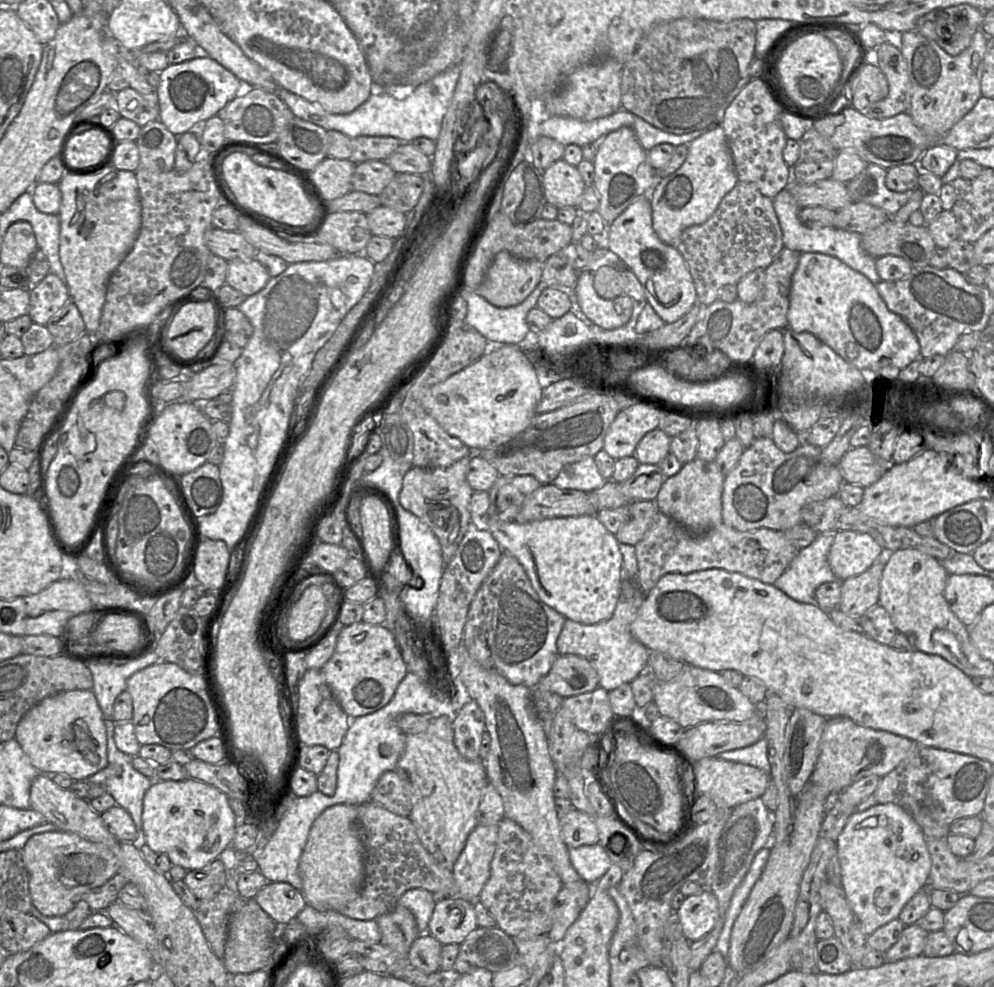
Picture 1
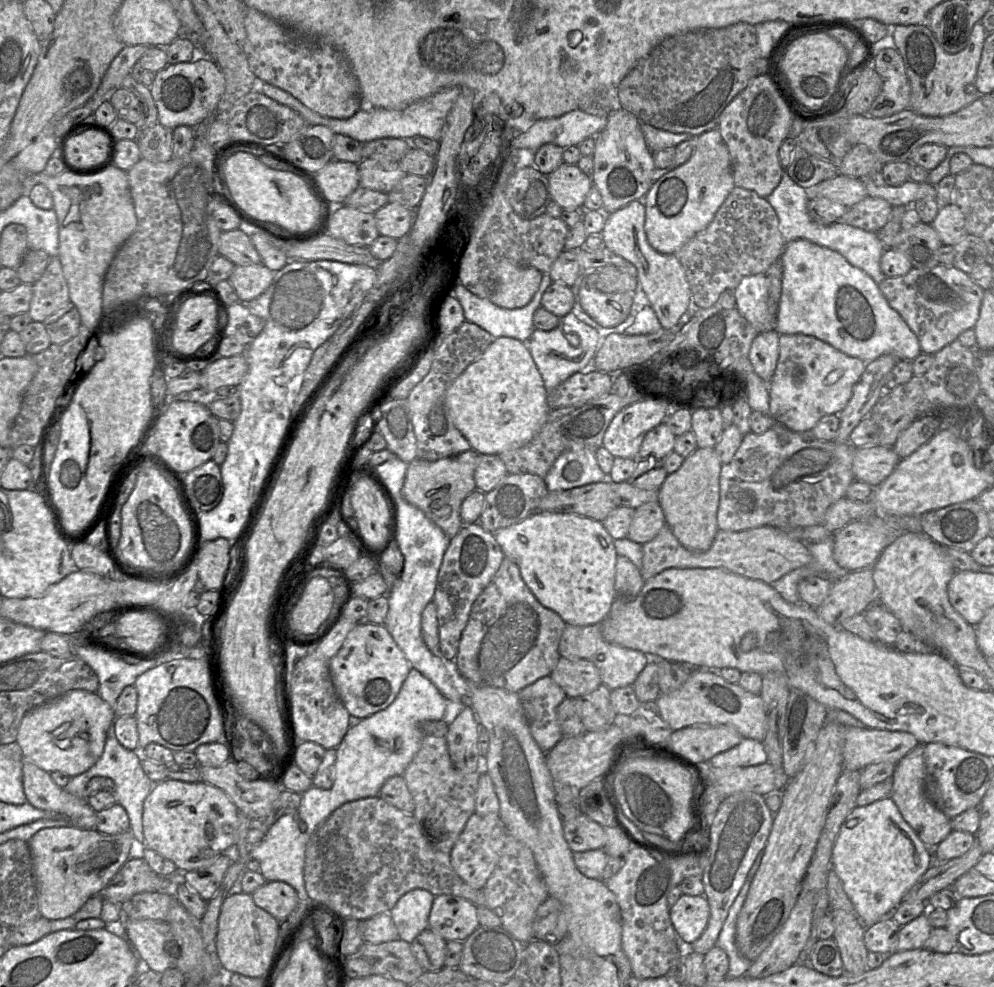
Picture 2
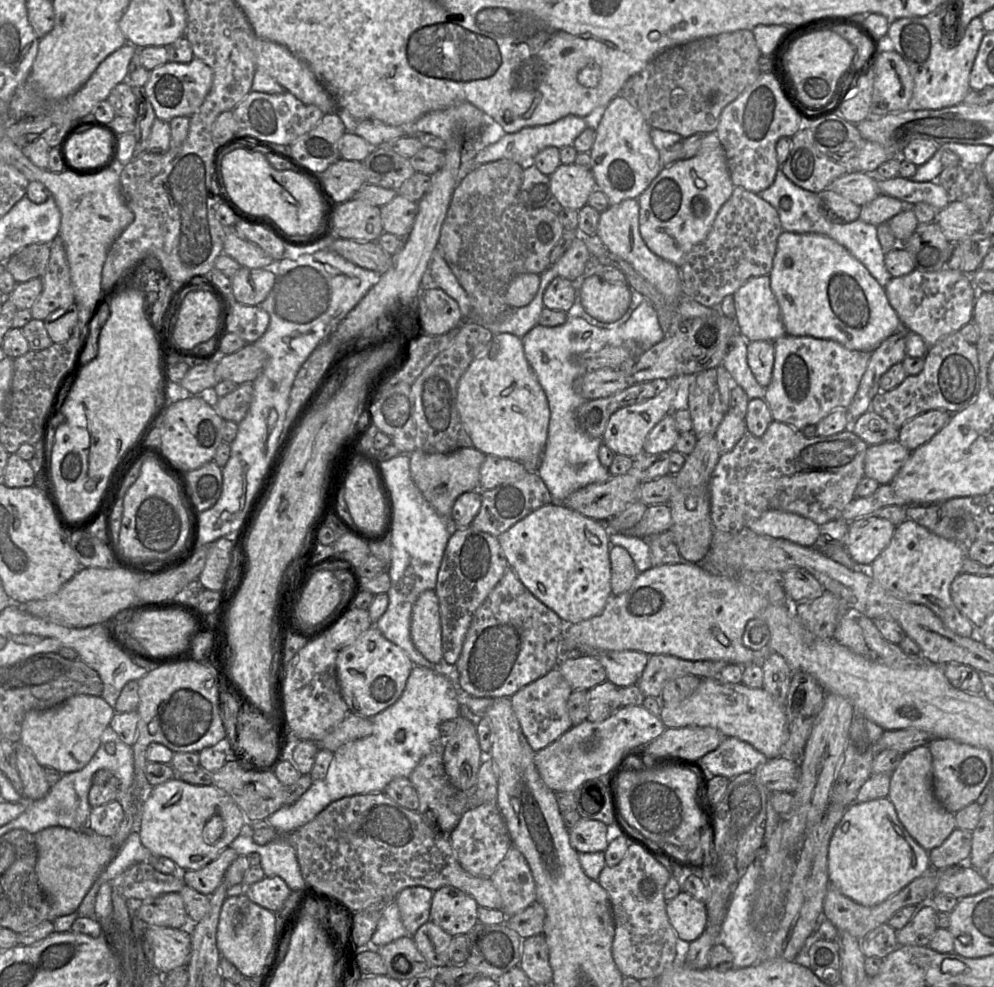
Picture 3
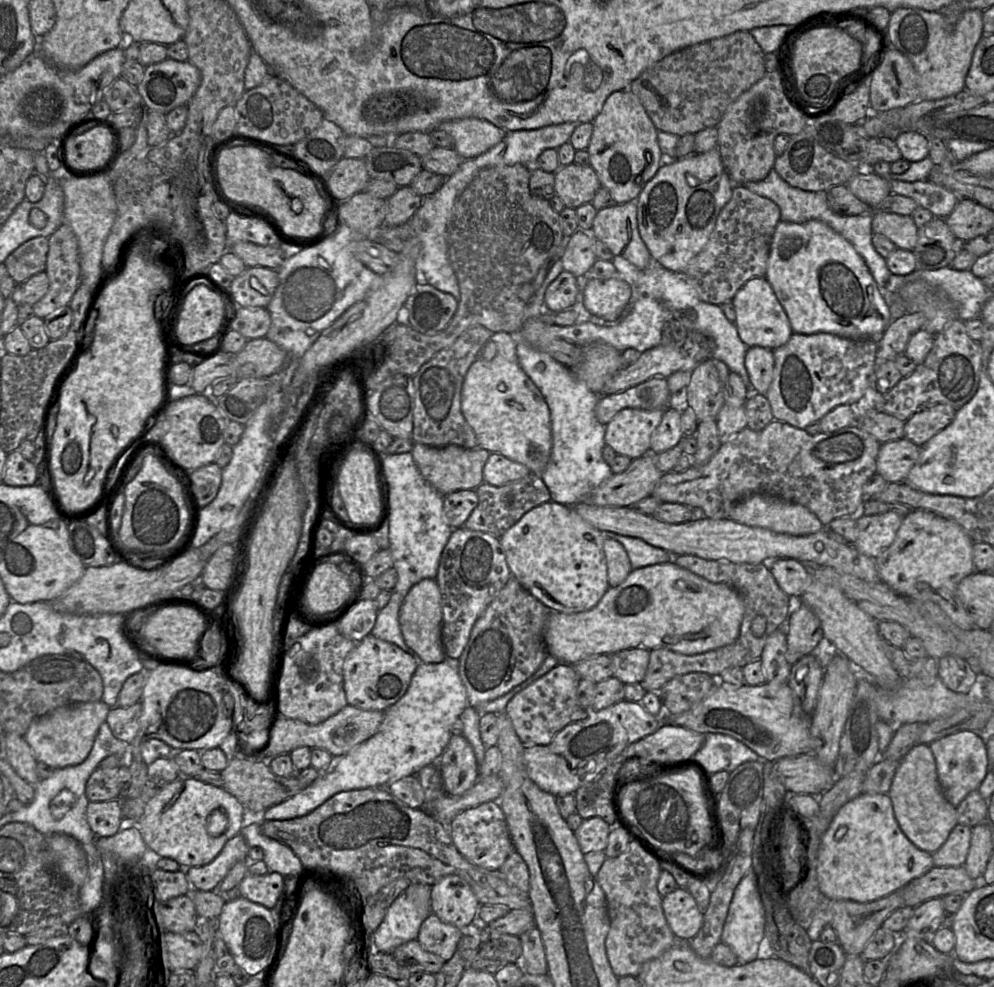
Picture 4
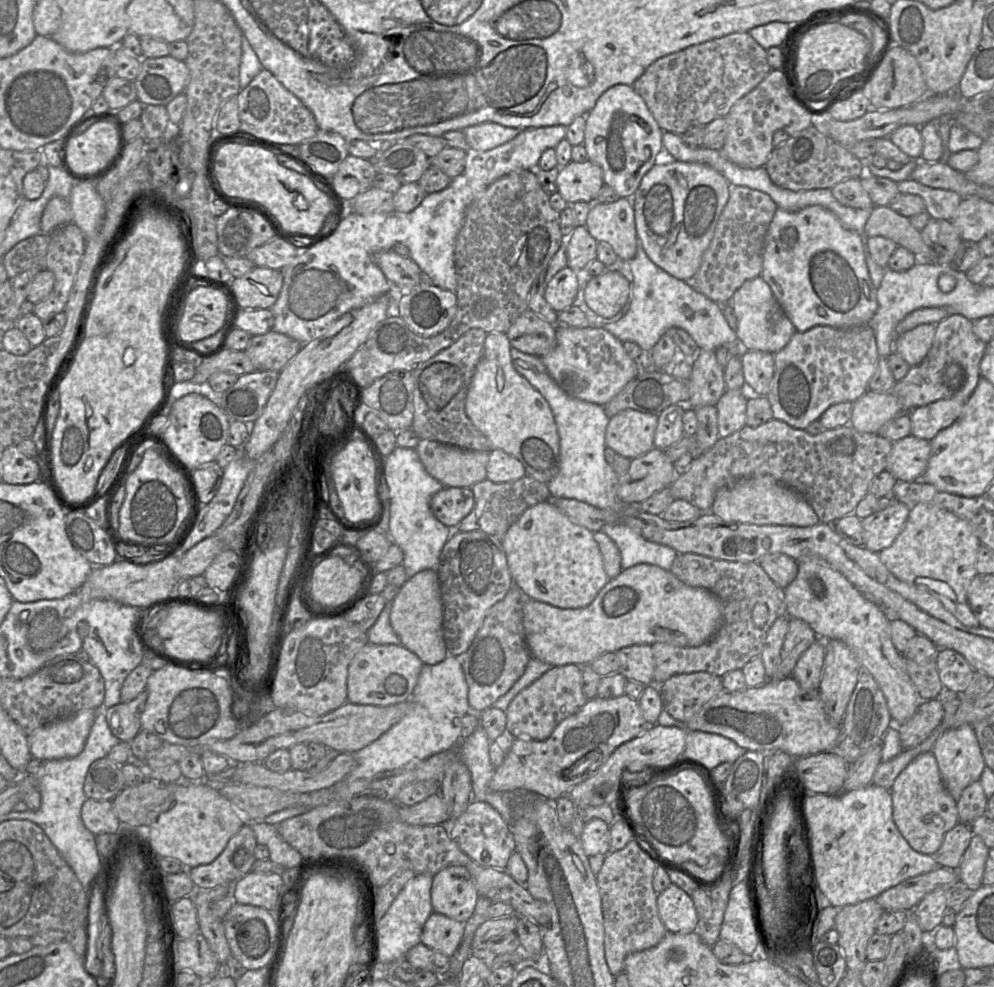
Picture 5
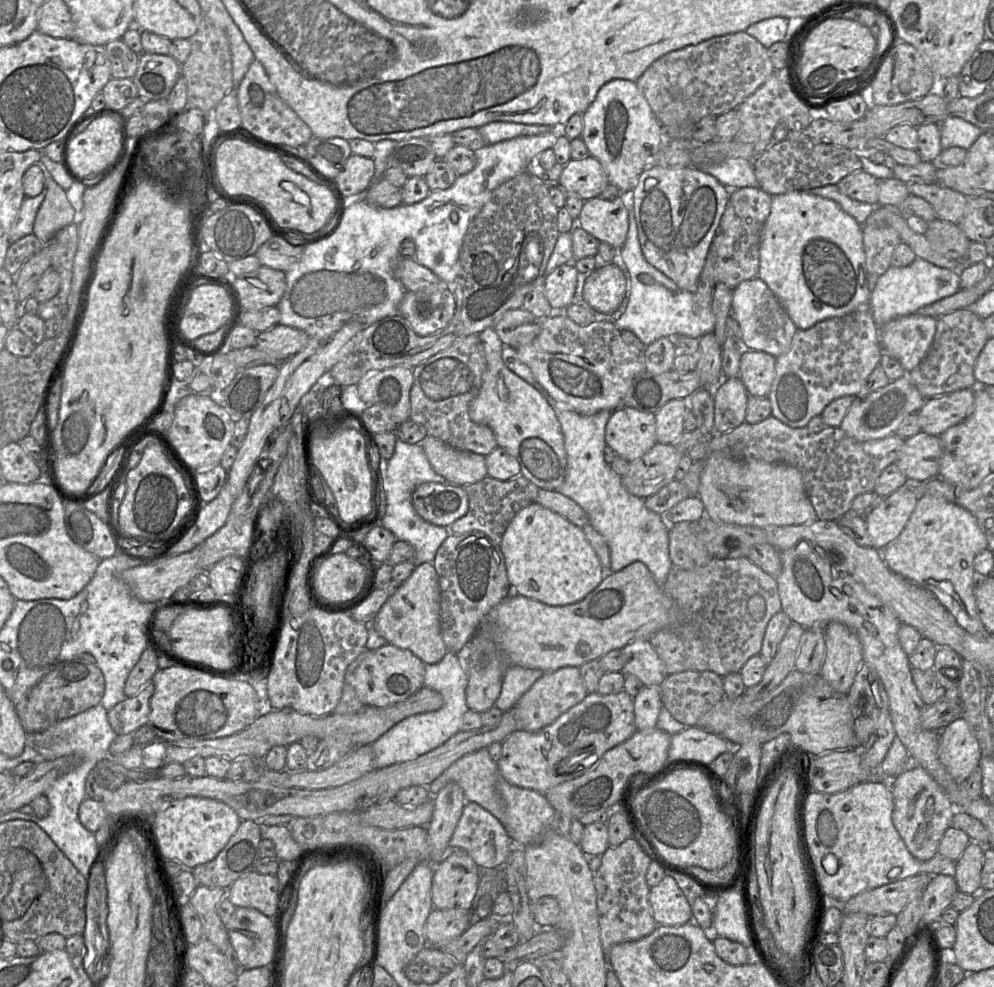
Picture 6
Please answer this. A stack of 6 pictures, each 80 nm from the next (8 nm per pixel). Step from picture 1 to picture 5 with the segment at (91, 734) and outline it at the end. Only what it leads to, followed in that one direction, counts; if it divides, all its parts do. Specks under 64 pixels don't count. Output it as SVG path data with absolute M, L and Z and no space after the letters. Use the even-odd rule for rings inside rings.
M97 709L82 710L34 730L28 736L32 758L47 761L79 755L84 749L96 712Z

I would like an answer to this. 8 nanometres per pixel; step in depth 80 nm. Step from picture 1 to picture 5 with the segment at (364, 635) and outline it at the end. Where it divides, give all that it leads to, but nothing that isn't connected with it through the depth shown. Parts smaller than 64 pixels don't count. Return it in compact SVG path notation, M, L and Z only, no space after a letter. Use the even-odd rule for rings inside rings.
M366 643L348 666L347 701L358 705L390 706L411 695L423 667L422 661L402 645Z

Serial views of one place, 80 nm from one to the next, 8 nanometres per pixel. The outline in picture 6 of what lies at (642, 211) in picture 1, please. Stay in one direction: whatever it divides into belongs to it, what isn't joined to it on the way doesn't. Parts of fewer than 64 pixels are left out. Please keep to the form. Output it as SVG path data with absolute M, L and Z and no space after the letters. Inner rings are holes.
M621 196L614 200L595 197L584 202L576 224L600 242L620 249L627 237L628 211Z

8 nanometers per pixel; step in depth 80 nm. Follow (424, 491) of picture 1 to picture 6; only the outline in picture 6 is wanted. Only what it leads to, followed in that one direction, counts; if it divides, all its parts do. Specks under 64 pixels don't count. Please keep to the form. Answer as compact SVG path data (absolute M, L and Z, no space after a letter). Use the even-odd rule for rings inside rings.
M430 435L420 445L433 470L450 484L466 486L487 476L486 457L481 454L455 449Z

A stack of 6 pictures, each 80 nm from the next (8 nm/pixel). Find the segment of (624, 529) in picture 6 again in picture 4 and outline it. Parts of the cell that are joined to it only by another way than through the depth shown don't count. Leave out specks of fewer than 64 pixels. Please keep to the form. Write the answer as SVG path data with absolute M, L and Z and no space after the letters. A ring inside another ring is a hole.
M517 338L516 354L521 368L541 391L550 411L552 450L549 462L540 477L550 491L553 502L571 507L583 503L593 489L613 474L610 465L602 457L602 449L606 445L606 425L601 424L595 416L595 407L601 395L591 391L585 382L578 380L568 367L549 354L534 349L522 338ZM606 532L604 534L606 537L612 538L623 545L633 570L674 561L672 554L652 546L640 538L623 536L613 532Z

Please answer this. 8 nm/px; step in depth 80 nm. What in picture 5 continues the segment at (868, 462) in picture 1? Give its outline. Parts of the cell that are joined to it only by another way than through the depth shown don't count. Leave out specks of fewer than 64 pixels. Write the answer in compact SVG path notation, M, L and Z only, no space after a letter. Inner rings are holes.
M909 435L893 442L885 470L898 481L921 480L930 456L930 441Z

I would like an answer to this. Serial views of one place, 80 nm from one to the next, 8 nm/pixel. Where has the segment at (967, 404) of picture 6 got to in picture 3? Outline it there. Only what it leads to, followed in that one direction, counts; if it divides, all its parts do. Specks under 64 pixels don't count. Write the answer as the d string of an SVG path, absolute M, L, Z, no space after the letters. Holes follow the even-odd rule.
M929 410L915 416L899 429L897 440L910 452L928 442L949 421L952 414Z

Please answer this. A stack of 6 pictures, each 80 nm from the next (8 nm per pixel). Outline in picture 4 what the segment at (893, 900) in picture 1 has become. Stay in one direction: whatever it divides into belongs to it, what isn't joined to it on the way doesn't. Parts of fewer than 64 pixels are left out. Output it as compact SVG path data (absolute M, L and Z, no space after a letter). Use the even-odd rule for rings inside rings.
M861 793L843 805L822 836L819 888L827 900L867 903L883 898L934 867L932 853L917 848L902 832L887 793Z

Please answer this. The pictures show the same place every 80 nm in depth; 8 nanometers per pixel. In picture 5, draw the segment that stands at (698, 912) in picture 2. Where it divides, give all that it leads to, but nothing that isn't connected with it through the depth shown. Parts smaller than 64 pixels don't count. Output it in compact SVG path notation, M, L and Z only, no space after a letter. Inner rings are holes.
M674 883L658 894L657 908L668 932L688 934L699 926L700 918L692 897Z

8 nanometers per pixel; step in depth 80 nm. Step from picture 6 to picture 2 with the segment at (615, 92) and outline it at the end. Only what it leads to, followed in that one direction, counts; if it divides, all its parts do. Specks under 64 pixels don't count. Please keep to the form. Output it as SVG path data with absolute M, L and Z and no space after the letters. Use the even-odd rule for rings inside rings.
M613 108L608 112L605 127L595 136L592 158L592 182L602 196L602 211L605 214L611 214L634 200L642 200L659 173L653 152L646 144L640 120L623 108Z

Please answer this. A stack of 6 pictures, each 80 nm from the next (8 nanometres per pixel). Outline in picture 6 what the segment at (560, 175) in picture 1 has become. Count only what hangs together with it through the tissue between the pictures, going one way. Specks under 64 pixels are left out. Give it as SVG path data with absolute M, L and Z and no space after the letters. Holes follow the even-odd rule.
M592 155L581 160L570 159L560 176L560 186L567 194L576 194L583 200L599 197L609 184L604 167Z

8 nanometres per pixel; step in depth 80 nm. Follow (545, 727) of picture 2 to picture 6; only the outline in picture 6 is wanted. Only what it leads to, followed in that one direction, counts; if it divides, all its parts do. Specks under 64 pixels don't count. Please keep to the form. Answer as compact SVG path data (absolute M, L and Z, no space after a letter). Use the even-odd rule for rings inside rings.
M562 667L545 672L514 705L513 716L516 730L536 732L553 723L559 716L581 702L588 694L579 667Z

